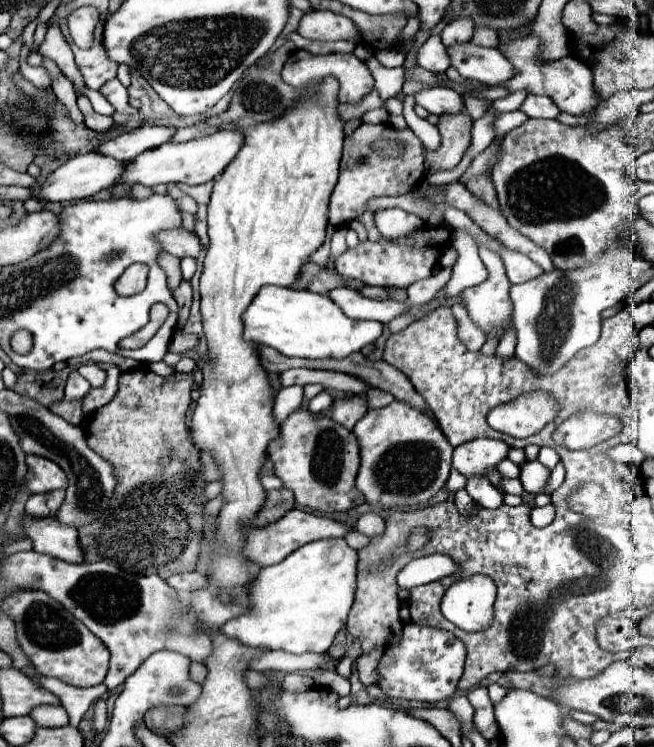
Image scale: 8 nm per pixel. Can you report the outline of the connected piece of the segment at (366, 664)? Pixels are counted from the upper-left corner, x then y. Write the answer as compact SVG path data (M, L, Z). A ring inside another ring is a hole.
M376 646L374 650L370 650L368 654L362 654L358 658L358 674L360 674L360 682L370 686L370 684L376 684L378 682L378 676L376 676L376 664L378 664L378 658L382 656L384 652L384 646Z

